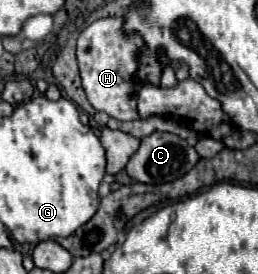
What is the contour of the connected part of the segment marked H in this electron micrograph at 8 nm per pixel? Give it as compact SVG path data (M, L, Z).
M122 17L98 19L80 33L76 55L78 55L78 65L80 65L82 89L86 91L86 97L96 111L104 111L118 121L140 119L140 113L136 109L136 95L138 95L140 85L132 81L138 69L138 57L144 51L144 47L146 43L142 41L138 33L124 31Z

